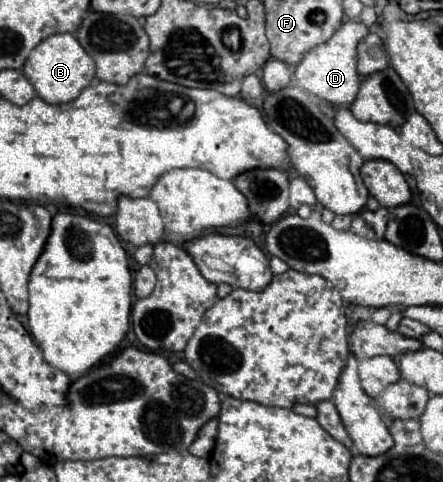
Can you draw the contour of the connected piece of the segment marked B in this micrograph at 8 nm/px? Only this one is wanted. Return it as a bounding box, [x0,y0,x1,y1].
[24,33,96,103]

